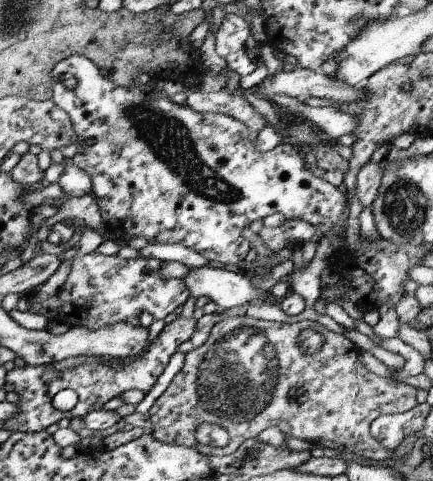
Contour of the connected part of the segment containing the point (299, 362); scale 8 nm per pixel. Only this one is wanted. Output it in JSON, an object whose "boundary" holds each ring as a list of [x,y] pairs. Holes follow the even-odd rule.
{"boundary":[[[247,315],[227,317],[223,320],[213,324],[207,340],[201,346],[194,346],[194,348],[184,355],[183,364],[180,370],[176,372],[173,378],[170,380],[168,386],[158,398],[154,401],[152,406],[147,411],[148,418],[151,422],[152,432],[151,435],[161,443],[164,444],[177,444],[183,447],[190,447],[192,444],[196,444],[195,428],[202,423],[216,423],[220,427],[224,428],[228,432],[229,441],[228,444],[240,444],[247,438],[254,438],[260,431],[263,431],[266,427],[276,426],[283,435],[298,438],[300,440],[308,441],[310,444],[314,444],[318,440],[328,440],[328,442],[336,442],[340,444],[342,448],[347,448],[347,451],[352,452],[362,457],[370,457],[374,454],[379,454],[384,459],[398,459],[399,457],[405,458],[406,455],[412,450],[412,444],[414,444],[415,437],[406,437],[396,448],[395,451],[388,449],[380,449],[380,442],[378,442],[369,431],[369,424],[377,416],[380,415],[393,415],[396,413],[403,413],[410,410],[416,401],[414,400],[414,393],[416,389],[408,384],[401,383],[394,379],[392,376],[389,378],[377,376],[368,371],[364,365],[362,365],[358,359],[356,359],[358,348],[348,338],[339,333],[333,333],[328,331],[325,327],[317,323],[316,321],[303,320],[297,323],[281,323],[276,321],[265,321],[261,319],[254,319]],[[314,329],[318,334],[324,337],[324,344],[322,348],[313,355],[302,354],[302,351],[298,348],[297,336],[301,330]]]}

